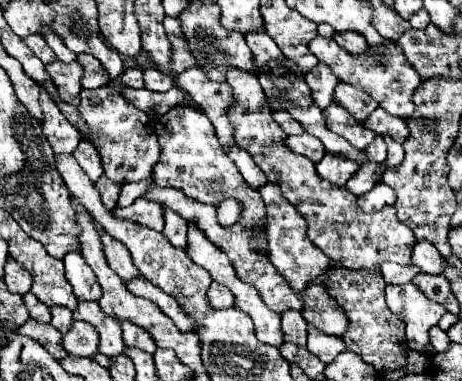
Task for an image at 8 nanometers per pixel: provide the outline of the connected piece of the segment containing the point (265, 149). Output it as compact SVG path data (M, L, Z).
M229 68L227 82L233 90L233 106L229 106L227 116L235 128L235 142L251 154L253 162L267 174L267 180L279 184L283 196L305 216L307 236L321 252L349 270L377 270L383 262L411 262L415 236L403 222L399 222L395 206L385 206L383 210L369 214L361 212L355 202L357 196L321 180L309 158L283 146L287 134L273 122L265 92L255 74Z

